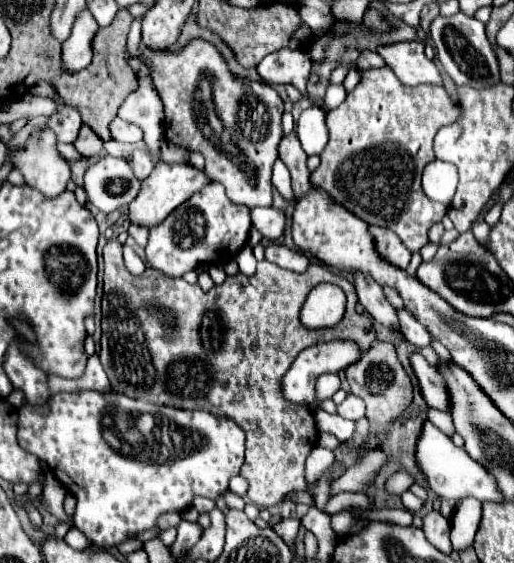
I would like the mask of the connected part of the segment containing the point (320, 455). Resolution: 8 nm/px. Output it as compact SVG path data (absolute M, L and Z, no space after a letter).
M314 446L308 460L306 460L306 482L314 486L314 482L334 464L334 452L328 448Z

